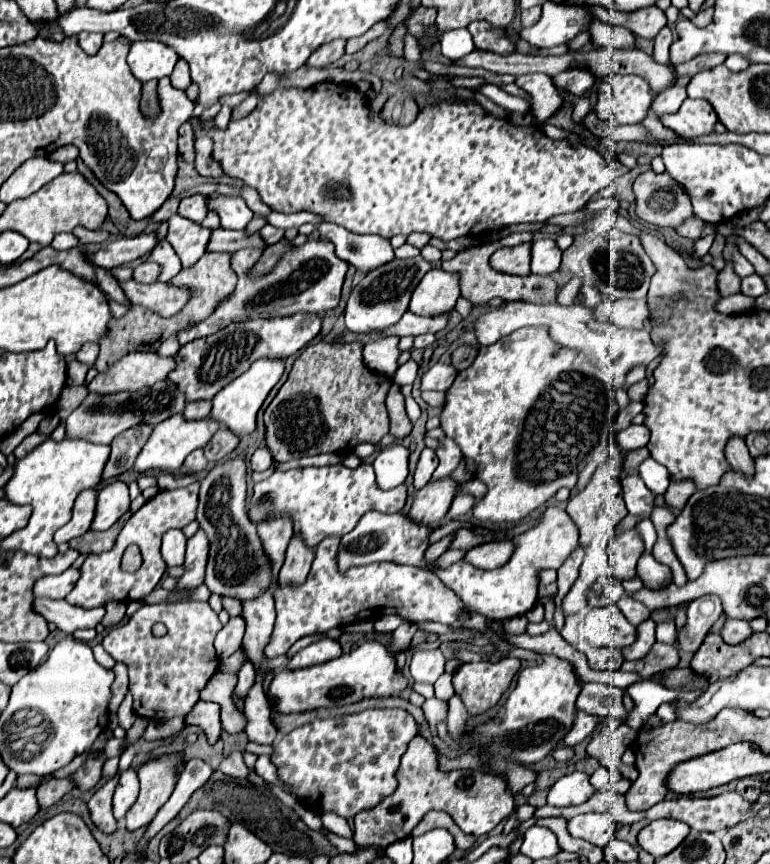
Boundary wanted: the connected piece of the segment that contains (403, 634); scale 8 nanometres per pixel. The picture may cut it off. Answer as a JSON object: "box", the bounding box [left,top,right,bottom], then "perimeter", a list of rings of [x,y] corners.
{"box":[390,623,418,655],"perimeter":[[[404,623],[404,625],[400,625],[396,631],[394,631],[394,637],[392,637],[392,647],[390,647],[390,651],[392,651],[392,655],[396,655],[396,651],[398,649],[406,649],[408,647],[408,643],[412,641],[412,635],[416,633],[416,629],[418,629],[418,625],[414,625],[414,623]]]}

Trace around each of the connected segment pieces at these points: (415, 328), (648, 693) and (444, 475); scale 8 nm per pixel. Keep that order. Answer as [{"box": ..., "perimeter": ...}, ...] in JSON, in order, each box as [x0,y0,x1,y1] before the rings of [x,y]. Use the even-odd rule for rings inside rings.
[{"box":[382,311,450,337],"perimeter":[[[406,311],[404,317],[400,319],[400,323],[396,323],[396,327],[390,327],[388,331],[382,331],[384,337],[388,335],[422,335],[422,333],[438,333],[440,329],[444,329],[450,321],[450,313],[444,315],[434,315],[434,317],[422,317],[422,315],[414,315],[412,311]]]},{"box":[626,679,707,729],"perimeter":[[[644,679],[644,681],[636,681],[632,683],[626,693],[634,699],[636,703],[636,709],[628,715],[628,725],[634,727],[634,729],[640,729],[642,723],[648,719],[648,715],[652,715],[662,703],[666,701],[674,701],[674,699],[682,699],[692,703],[696,697],[706,689],[707,686],[695,689],[690,692],[672,691],[672,689],[666,689],[650,679]]]},{"box":[430,439,464,481],"perimeter":[[[442,439],[440,441],[440,447],[436,449],[438,453],[438,459],[440,459],[440,465],[436,467],[434,475],[430,481],[440,481],[440,479],[448,479],[452,477],[454,469],[460,465],[460,461],[464,459],[462,457],[462,451],[456,447],[456,443],[452,443],[452,439]]]}]

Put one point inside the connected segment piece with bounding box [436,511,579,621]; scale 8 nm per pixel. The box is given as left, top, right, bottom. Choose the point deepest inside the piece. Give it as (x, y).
(499, 594)

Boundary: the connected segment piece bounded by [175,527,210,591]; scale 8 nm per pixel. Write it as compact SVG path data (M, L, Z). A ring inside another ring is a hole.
M200 527L186 545L186 561L184 561L184 575L178 579L175 591L192 589L204 583L206 563L208 563L208 551L210 551L210 541Z

